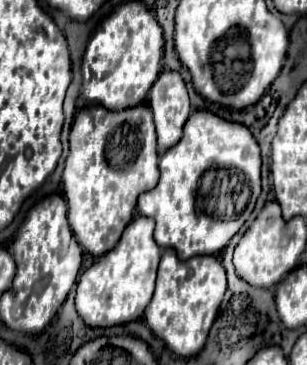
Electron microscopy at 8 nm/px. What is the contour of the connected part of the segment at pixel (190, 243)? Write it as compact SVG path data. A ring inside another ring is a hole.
M198 109L190 113L190 121L186 121L184 125L182 141L178 141L174 149L168 149L160 157L158 185L138 197L138 213L156 221L156 243L164 249L176 249L180 261L186 261L194 255L218 255L234 237L234 233L242 227L254 207L254 201L250 199L250 205L238 217L234 217L234 221L198 221L198 211L194 209L198 177L214 165L230 165L234 169L242 169L242 173L250 177L250 187L254 189L254 195L260 193L260 149L250 129L242 123L226 121L206 109Z

